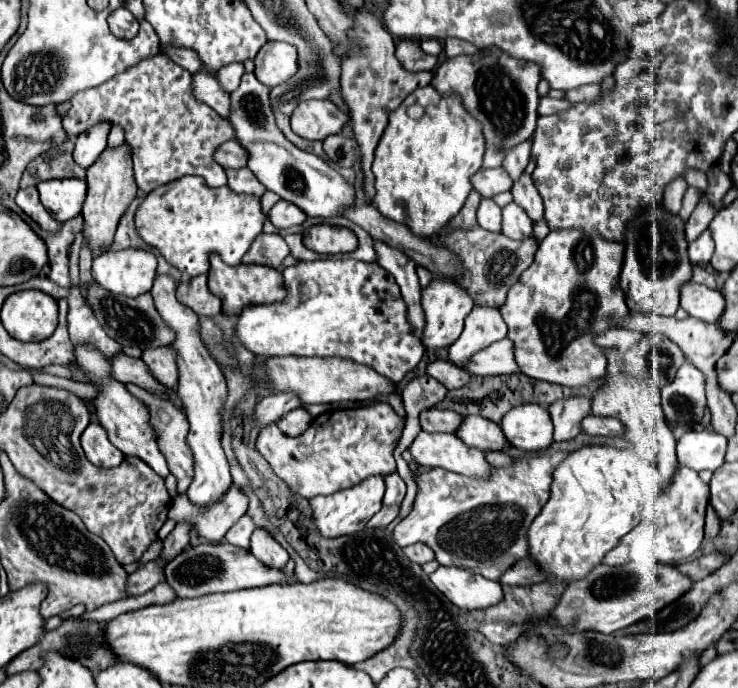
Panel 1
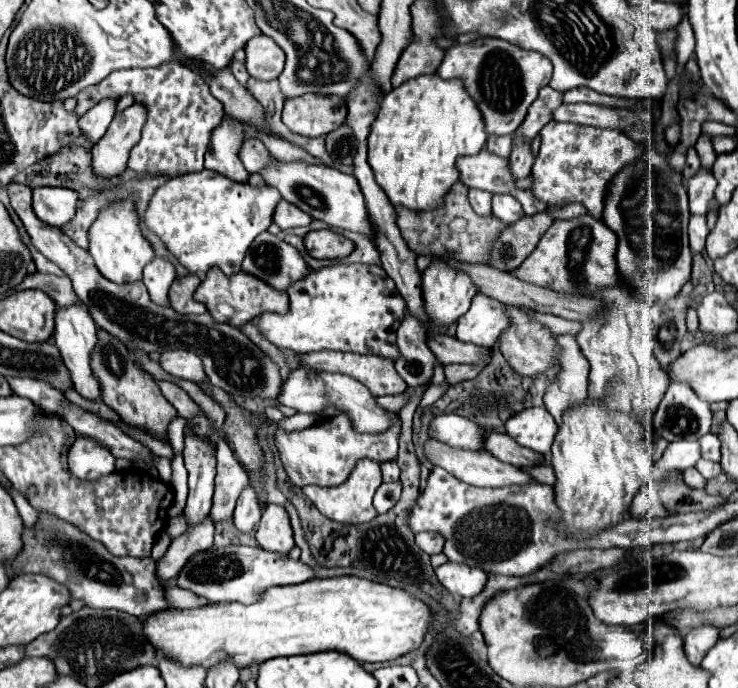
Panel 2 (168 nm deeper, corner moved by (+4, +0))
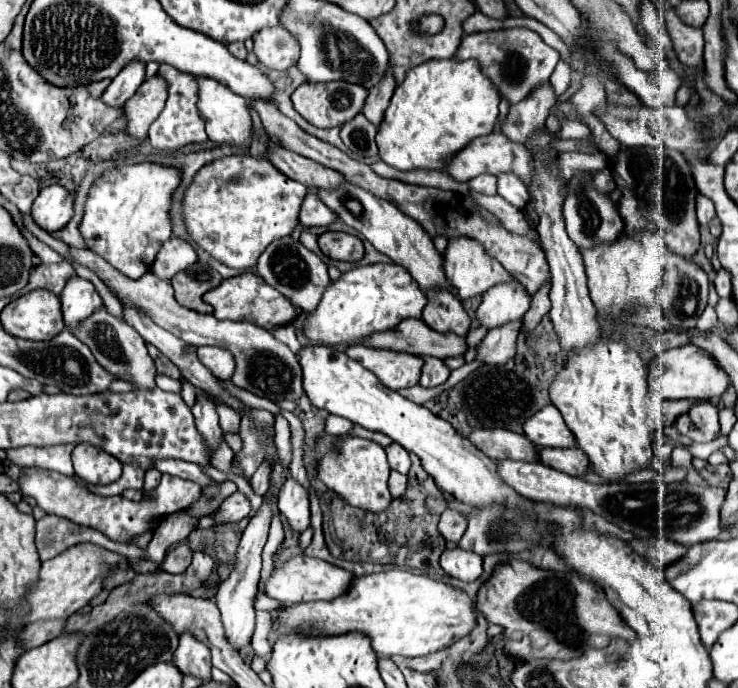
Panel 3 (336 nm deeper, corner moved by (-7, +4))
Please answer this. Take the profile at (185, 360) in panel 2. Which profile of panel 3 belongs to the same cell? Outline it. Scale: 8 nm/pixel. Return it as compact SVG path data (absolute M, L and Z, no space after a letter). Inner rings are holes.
M199 347L197 349L197 357L215 377L227 381L233 375L235 361L233 361L233 357L231 357L231 353L227 349L221 349L221 347Z

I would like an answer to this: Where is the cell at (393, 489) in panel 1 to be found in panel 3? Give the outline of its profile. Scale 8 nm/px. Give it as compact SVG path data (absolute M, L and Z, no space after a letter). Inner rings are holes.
M391 443L391 447L387 447L385 453L387 453L387 459L389 459L391 469L395 469L395 471L399 471L403 475L409 473L411 459L409 459L409 453L403 447L399 447L399 443Z

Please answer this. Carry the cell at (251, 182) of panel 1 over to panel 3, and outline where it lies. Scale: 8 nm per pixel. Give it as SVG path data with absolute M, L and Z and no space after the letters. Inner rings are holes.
M197 77L199 79L199 111L205 119L205 129L209 139L215 145L237 145L245 147L245 143L251 141L251 113L247 109L247 101L241 95L235 95L229 87L223 87L215 79Z

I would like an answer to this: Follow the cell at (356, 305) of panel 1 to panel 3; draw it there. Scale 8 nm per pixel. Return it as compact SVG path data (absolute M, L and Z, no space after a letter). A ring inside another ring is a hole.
M397 263L357 265L343 273L337 281L331 281L317 309L305 319L303 333L313 343L321 345L359 345L373 333L395 329L407 317L419 319L425 303L425 293L405 267L399 267Z

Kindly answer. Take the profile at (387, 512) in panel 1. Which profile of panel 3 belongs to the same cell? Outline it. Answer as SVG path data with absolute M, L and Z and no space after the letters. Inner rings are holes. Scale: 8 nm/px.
M391 471L389 491L391 491L391 497L393 499L399 499L399 495L403 495L403 491L407 491L407 475L401 475L397 471Z

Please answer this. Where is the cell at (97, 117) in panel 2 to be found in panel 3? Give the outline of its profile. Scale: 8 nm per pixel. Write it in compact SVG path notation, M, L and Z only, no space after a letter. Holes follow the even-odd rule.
M133 61L105 89L105 93L101 95L103 103L107 103L109 107L115 107L115 109L123 109L123 105L127 103L127 99L131 95L135 95L135 91L143 83L143 79L145 79L145 65L139 61Z

